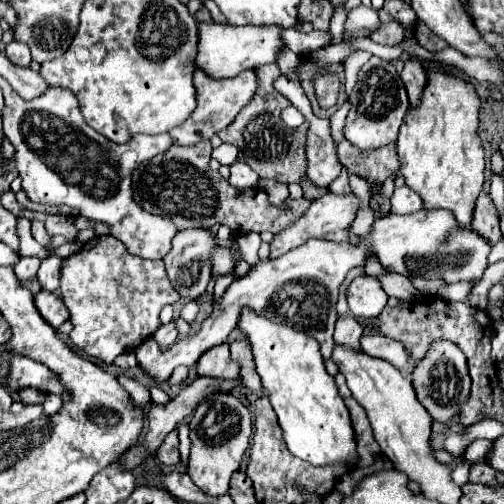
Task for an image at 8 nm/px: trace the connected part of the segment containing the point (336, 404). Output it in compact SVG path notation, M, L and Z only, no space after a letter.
M242 310L238 328L252 344L256 372L262 378L264 390L270 394L288 450L318 468L334 466L336 462L354 468L358 464L356 434L334 378L324 368L318 342L290 326L268 322L268 318L250 310Z

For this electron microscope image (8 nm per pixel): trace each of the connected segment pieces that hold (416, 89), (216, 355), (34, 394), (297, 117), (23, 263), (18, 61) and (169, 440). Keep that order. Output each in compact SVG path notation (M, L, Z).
M414 56L408 58L400 76L402 76L402 82L404 82L406 90L408 90L410 104L420 102L420 94L422 94L424 82L426 82L426 72L424 72L422 62L418 58L414 58Z
M228 344L214 346L212 350L204 352L198 362L198 376L228 380L228 378L236 378L238 374L240 374L240 364L230 358Z
M20 390L18 392L20 394L20 400L24 402L24 404L40 404L40 402L44 402L44 394L40 394L38 390Z
M288 106L288 108L284 110L282 120L284 120L290 128L296 128L296 126L304 124L304 116L302 116L302 112L300 112L298 108L294 108L294 106Z
M36 256L20 258L20 262L14 266L14 272L16 272L20 282L26 282L26 280L32 280L36 276L38 266L40 266L40 258L36 258Z
M14 40L6 46L6 56L16 66L30 66L30 62L32 62L28 46L24 46L22 42L14 42Z
M174 430L170 432L170 434L164 438L164 442L162 442L162 444L158 446L158 450L156 450L156 458L167 466L176 465L180 461L177 431Z

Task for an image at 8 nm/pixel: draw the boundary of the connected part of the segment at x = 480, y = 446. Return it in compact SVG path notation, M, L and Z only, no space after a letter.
M474 440L474 442L468 446L468 450L464 452L466 460L468 460L470 464L480 462L480 460L482 460L482 456L486 456L486 454L490 452L492 444L494 444L494 440Z

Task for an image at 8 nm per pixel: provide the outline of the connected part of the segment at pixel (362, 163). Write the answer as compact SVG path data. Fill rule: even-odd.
M342 142L338 146L338 156L348 172L364 176L368 182L382 184L398 170L398 154L394 142L376 150L360 150L350 142Z

